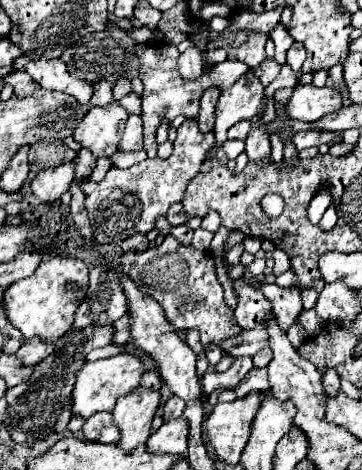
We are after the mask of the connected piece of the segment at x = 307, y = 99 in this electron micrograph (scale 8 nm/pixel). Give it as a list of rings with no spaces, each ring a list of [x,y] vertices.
[[[297,84],[295,92],[287,104],[287,112],[295,120],[317,122],[323,116],[337,112],[343,108],[343,94],[337,88],[323,86],[317,88],[313,84]]]

